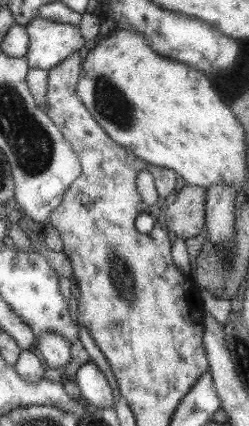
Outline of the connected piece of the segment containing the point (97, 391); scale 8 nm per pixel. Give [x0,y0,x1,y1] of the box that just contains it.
[74,361,115,409]

